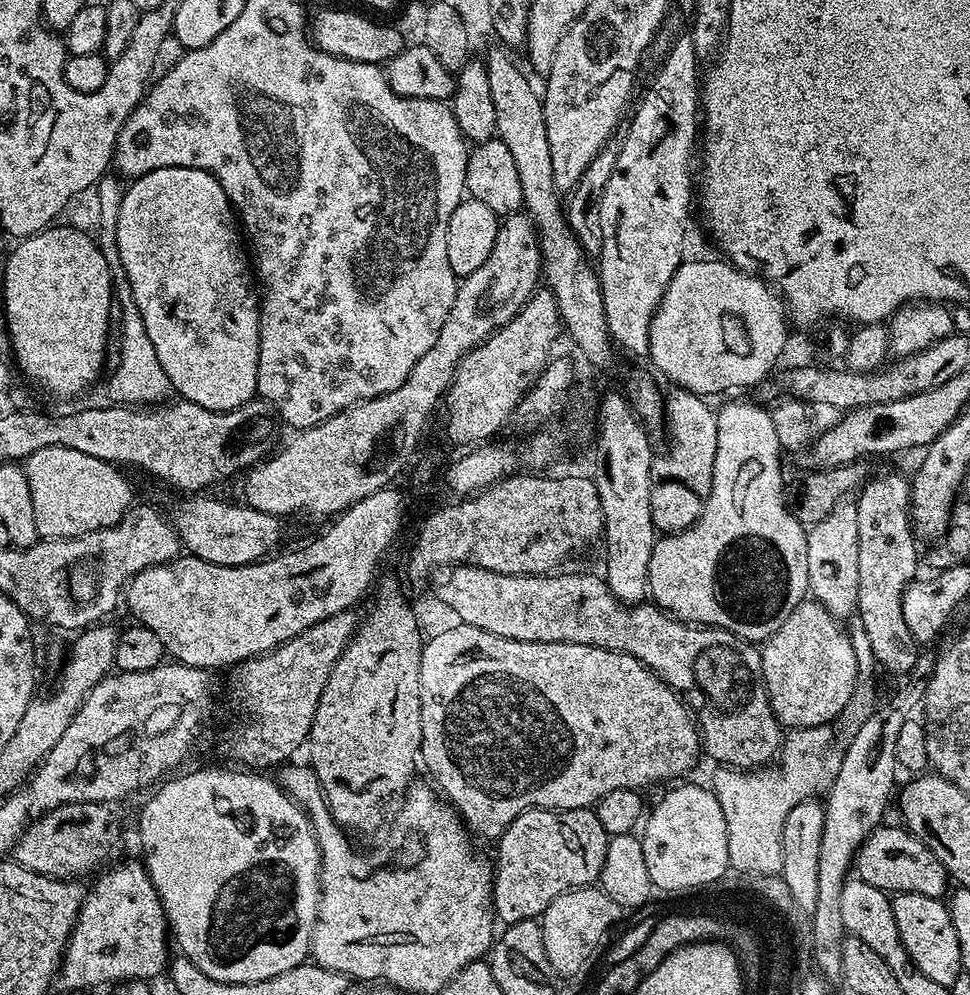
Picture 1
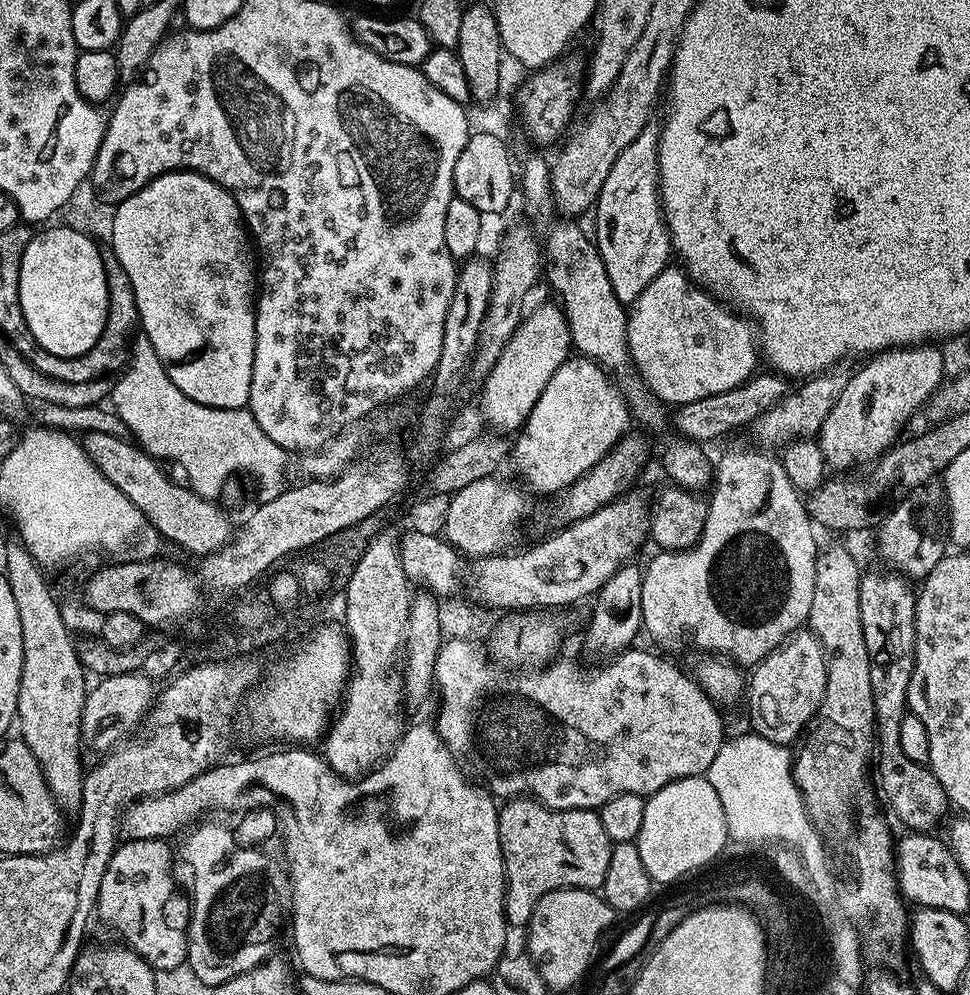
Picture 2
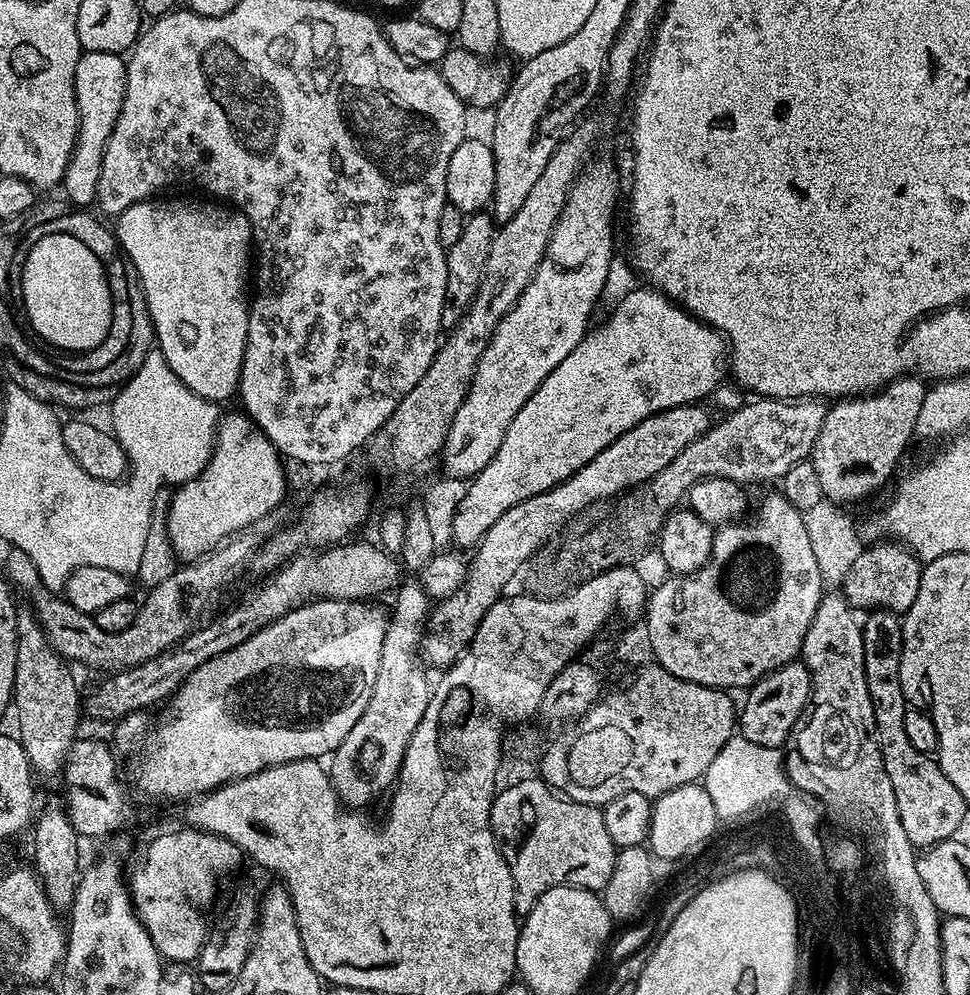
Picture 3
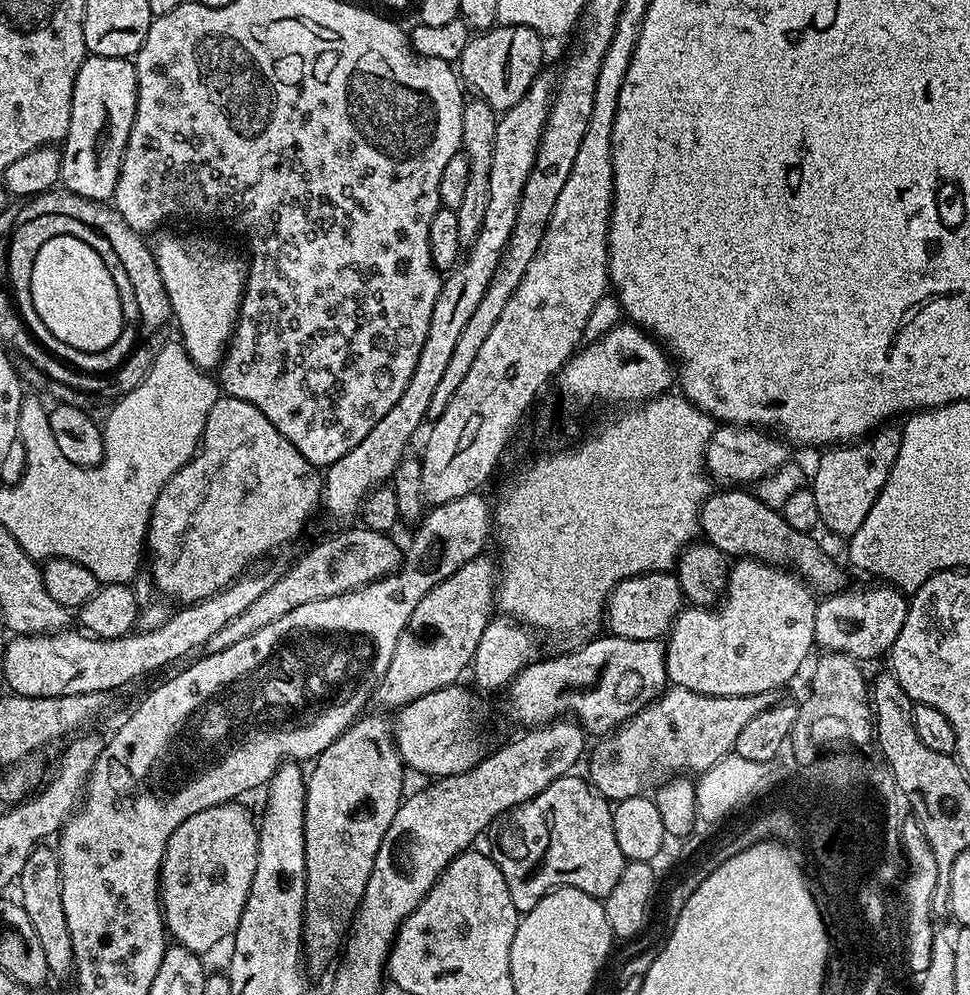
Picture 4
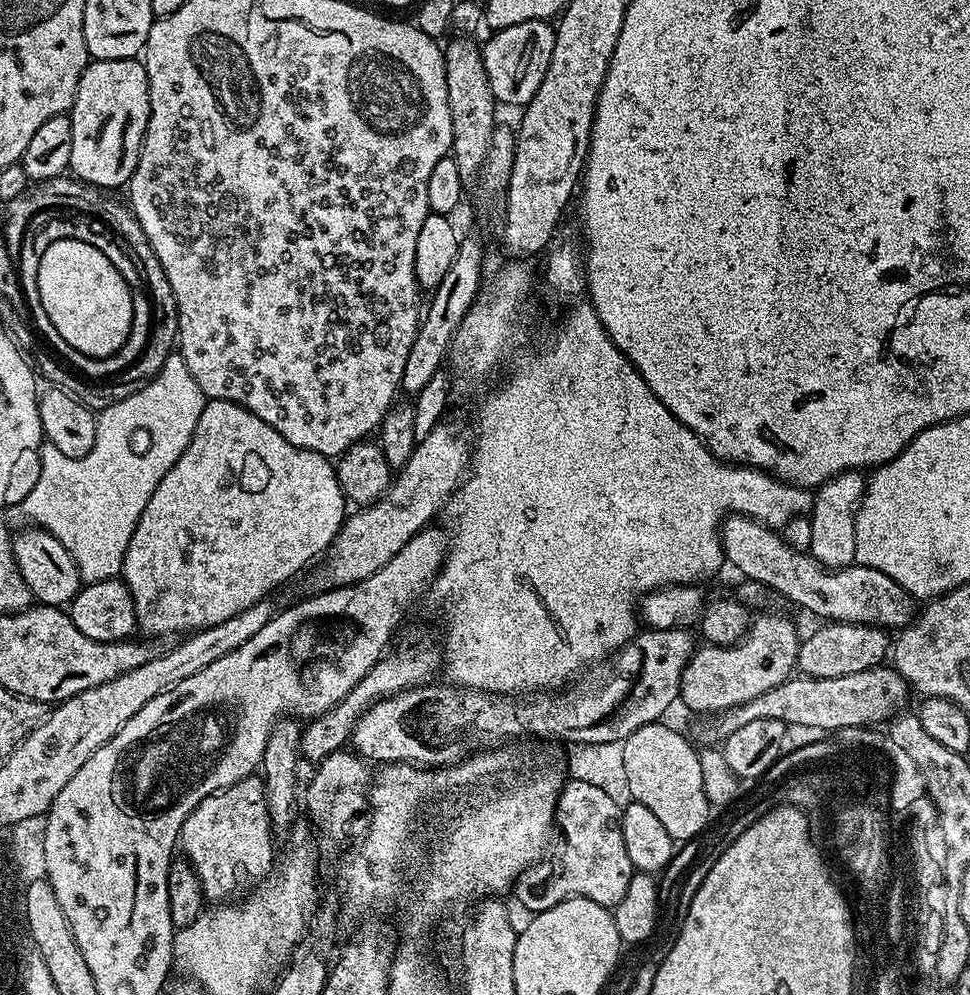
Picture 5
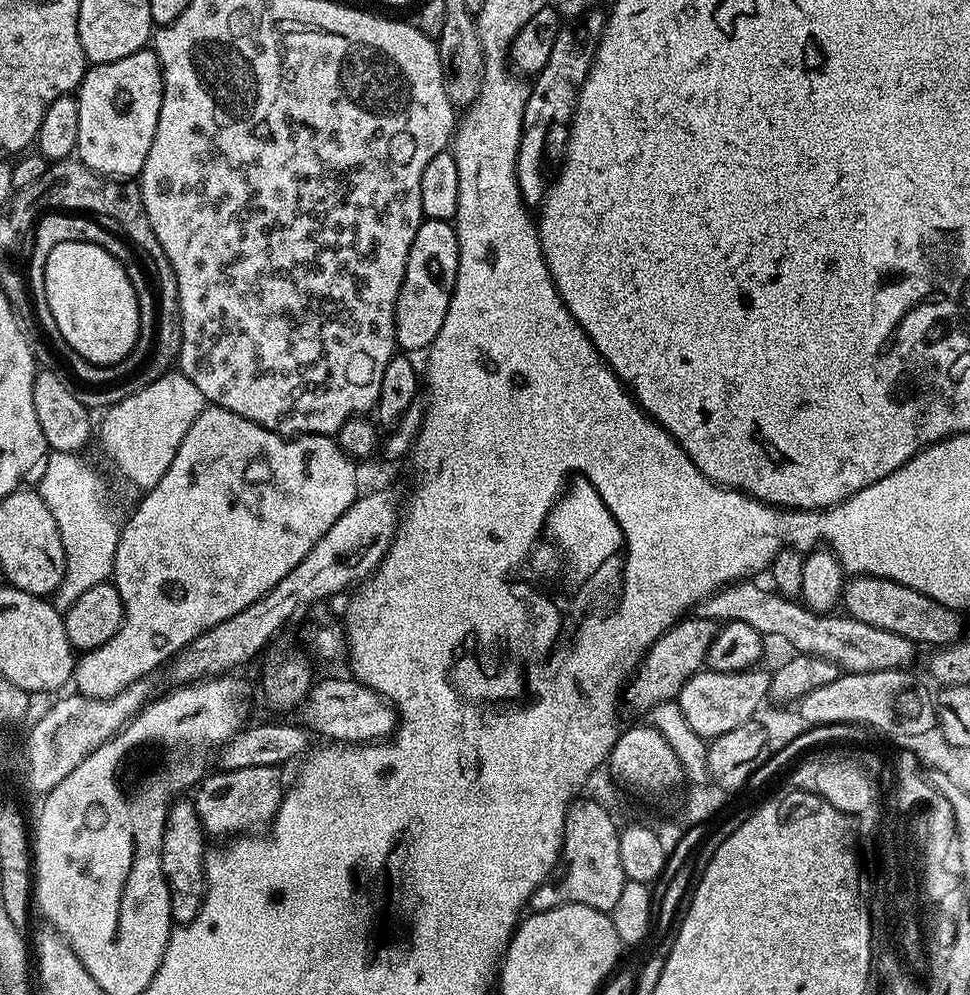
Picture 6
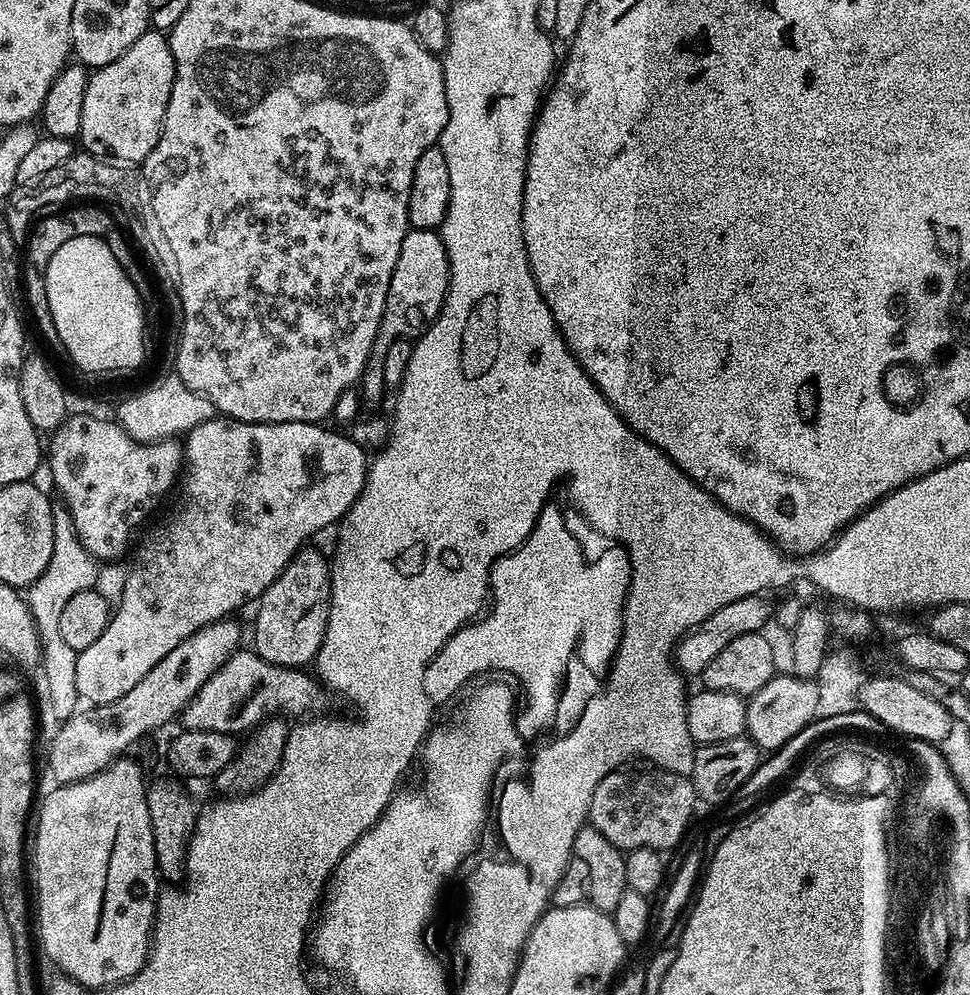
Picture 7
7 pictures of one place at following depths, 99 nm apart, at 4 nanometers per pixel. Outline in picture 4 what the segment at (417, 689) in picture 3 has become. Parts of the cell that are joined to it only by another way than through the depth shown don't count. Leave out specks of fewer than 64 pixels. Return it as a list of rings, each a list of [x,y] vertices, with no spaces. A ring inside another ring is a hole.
[[[363,715],[357,719],[346,731],[340,735],[337,740],[330,742],[330,746],[326,746],[326,750],[322,750],[322,754],[315,757],[314,763],[311,765],[310,771],[306,776],[308,789],[306,790],[306,798],[304,799],[304,853],[306,854],[306,898],[304,899],[304,939],[302,947],[305,957],[309,961],[324,960],[328,956],[328,952],[332,952],[341,947],[342,937],[346,932],[346,922],[351,921],[355,911],[360,906],[360,900],[364,896],[364,887],[370,878],[370,874],[374,870],[374,858],[378,854],[378,846],[382,846],[382,838],[386,834],[386,830],[390,830],[390,822],[394,822],[394,814],[398,814],[398,806],[400,801],[406,795],[404,789],[404,772],[406,773],[406,765],[400,759],[400,751],[396,748],[396,739],[392,737],[392,724],[384,721],[380,716]]]

